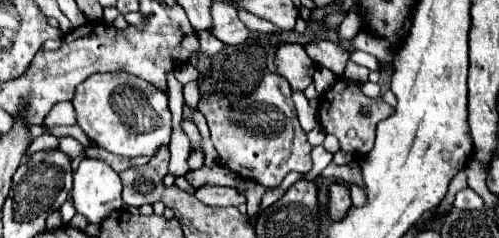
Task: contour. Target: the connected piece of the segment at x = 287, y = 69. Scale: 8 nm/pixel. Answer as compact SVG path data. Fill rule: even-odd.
M279 43L273 63L277 73L289 81L293 91L305 91L305 87L313 83L316 63L307 57L307 53L303 53L299 43Z

